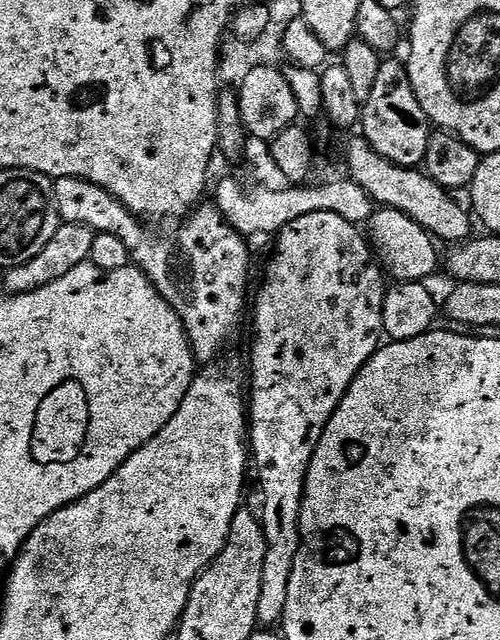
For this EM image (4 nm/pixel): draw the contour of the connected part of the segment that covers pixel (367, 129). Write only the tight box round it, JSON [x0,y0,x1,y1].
[361,56,433,168]

